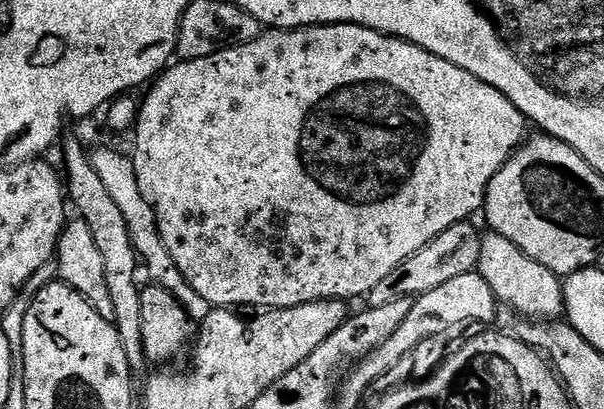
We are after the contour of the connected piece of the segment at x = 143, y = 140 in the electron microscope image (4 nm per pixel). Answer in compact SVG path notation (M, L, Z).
M349 24L304 26L301 30L268 29L266 32L260 34L257 40L253 40L249 44L232 46L229 50L222 50L213 56L205 56L201 60L189 60L188 62L179 60L174 64L168 65L167 69L158 78L154 79L153 85L147 92L147 99L142 99L139 107L139 116L133 127L136 150L136 154L133 154L135 175L139 181L141 192L145 196L145 200L155 210L155 224L159 227L159 234L163 238L164 251L169 255L169 258L175 261L175 266L183 273L184 280L205 301L212 302L210 305L215 308L259 306L255 308L262 308L264 311L268 311L297 308L301 304L309 304L310 302L352 300L351 298L359 297L359 299L362 299L364 296L370 294L373 288L377 288L377 284L381 284L381 280L385 280L385 276L389 276L389 272L393 272L393 268L397 268L397 264L409 260L409 256L413 256L421 248L425 248L425 244L429 244L437 236L441 236L441 232L453 228L453 224L457 224L458 222L474 219L476 217L474 214L478 210L480 213L484 209L487 200L487 189L493 180L493 176L497 176L497 172L511 159L511 155L523 145L529 134L529 131L527 131L529 123L524 118L523 113L505 95L497 92L497 88L493 88L481 80L477 80L477 76L473 76L469 72L457 68L457 64L449 64L449 60L445 60L441 56L433 56L425 48L414 46L412 42L406 42L400 38L391 38L387 34L378 34L375 30L370 30L364 26L350 26Z

